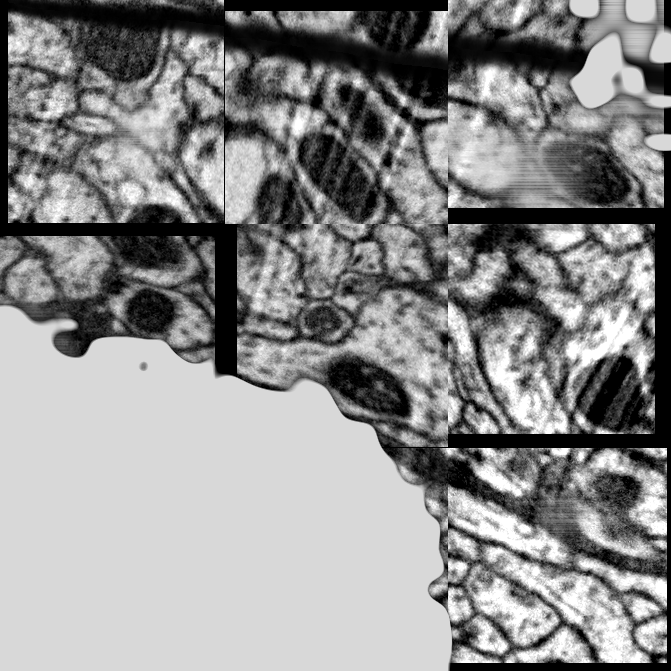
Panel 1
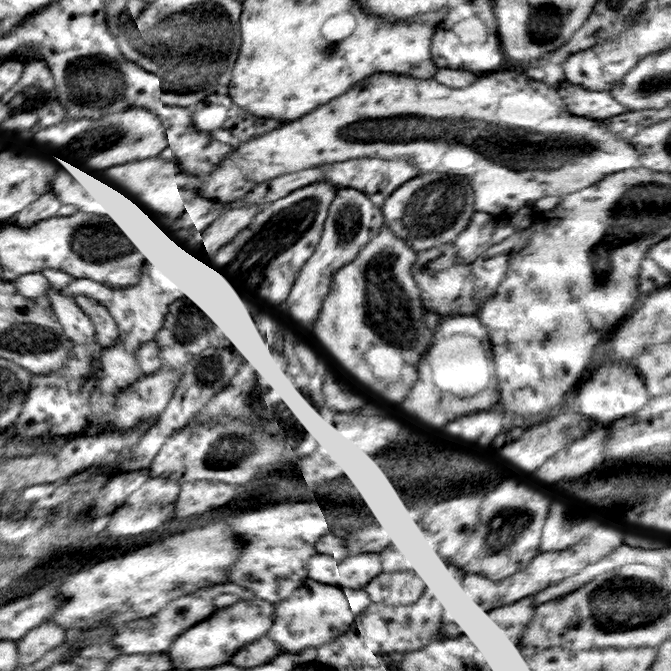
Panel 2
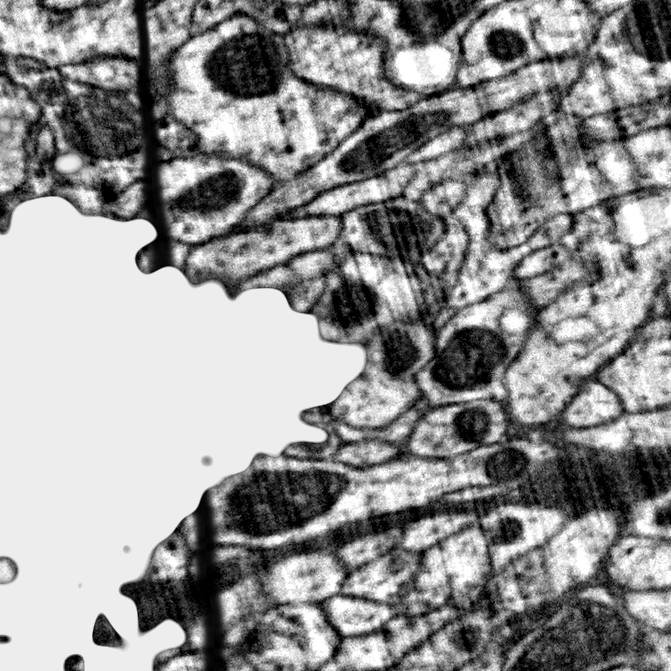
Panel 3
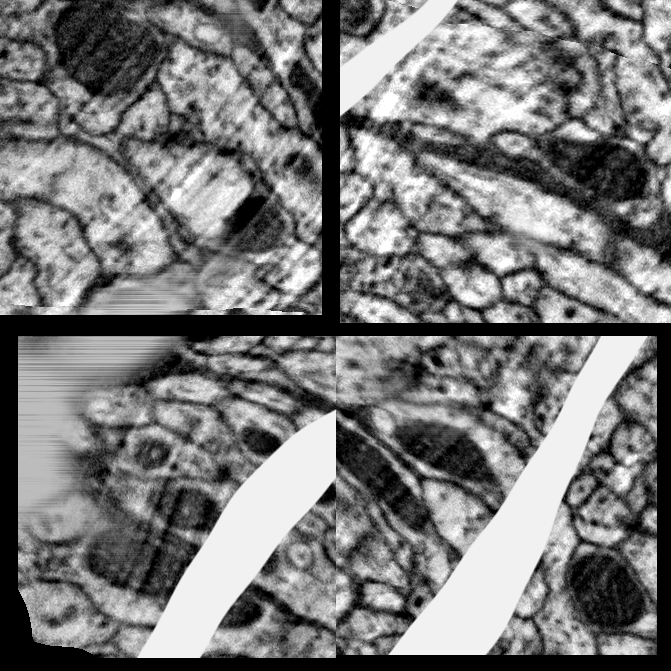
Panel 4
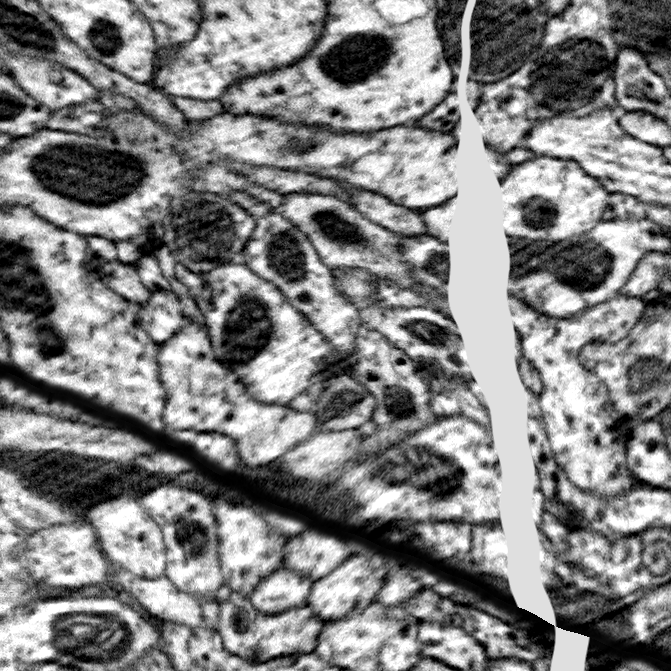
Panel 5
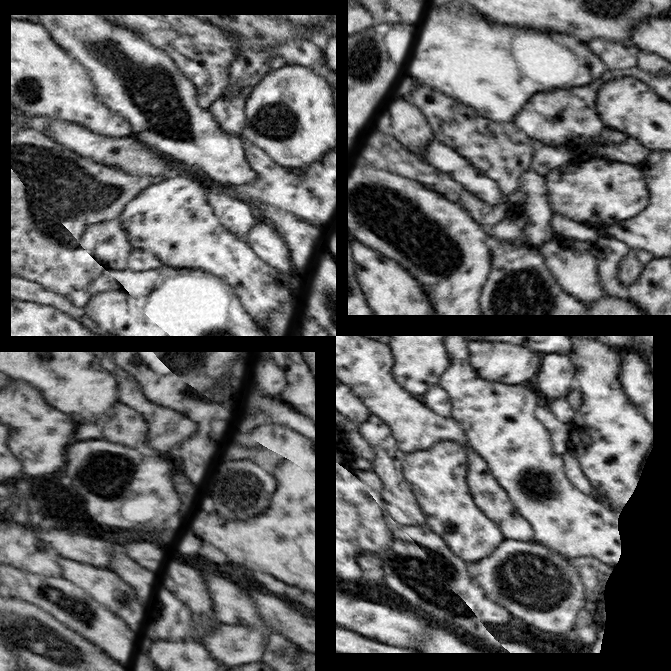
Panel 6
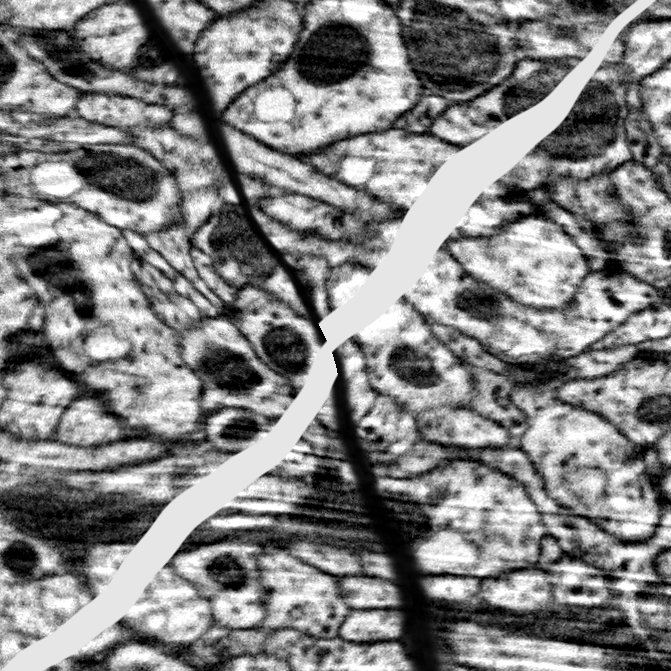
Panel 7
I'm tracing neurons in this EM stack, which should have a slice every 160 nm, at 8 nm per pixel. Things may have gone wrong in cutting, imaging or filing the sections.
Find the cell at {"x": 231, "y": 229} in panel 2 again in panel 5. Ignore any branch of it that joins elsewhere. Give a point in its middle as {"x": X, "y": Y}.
{"x": 410, "y": 223}

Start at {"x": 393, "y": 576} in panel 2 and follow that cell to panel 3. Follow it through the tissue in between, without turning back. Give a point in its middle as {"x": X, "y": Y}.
{"x": 348, "y": 616}

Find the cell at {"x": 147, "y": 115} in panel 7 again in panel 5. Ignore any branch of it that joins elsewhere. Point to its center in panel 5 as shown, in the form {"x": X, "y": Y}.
{"x": 52, "y": 84}

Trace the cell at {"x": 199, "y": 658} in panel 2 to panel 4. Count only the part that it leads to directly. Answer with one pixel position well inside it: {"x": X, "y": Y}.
{"x": 472, "y": 286}

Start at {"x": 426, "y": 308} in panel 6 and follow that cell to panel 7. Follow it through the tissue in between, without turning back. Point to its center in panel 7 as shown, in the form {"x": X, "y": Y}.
{"x": 536, "y": 264}

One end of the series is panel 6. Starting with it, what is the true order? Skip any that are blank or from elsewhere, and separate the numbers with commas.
6, 4, 1, 3, 7, 5, 2

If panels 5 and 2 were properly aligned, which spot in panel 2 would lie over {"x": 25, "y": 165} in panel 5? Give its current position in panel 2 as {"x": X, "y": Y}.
{"x": 627, "y": 141}

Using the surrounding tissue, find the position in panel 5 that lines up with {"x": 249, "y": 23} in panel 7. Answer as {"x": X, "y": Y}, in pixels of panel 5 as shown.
{"x": 270, "y": 23}

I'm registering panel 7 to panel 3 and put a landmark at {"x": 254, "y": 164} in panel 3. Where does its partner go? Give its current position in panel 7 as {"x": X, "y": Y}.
{"x": 349, "y": 152}

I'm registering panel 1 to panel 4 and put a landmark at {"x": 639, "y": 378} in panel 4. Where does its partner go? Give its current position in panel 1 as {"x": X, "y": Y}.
{"x": 585, "y": 29}

